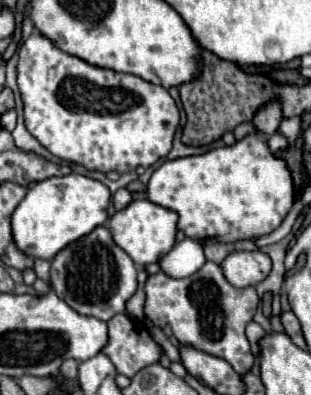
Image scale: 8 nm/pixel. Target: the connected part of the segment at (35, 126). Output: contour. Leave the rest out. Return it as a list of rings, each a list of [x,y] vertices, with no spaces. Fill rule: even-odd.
[[[37,31],[31,33],[19,49],[17,85],[23,99],[27,131],[61,161],[83,165],[89,171],[129,173],[137,167],[151,167],[171,151],[173,135],[179,125],[179,109],[167,89],[135,75],[93,67],[79,57],[63,53]]]

